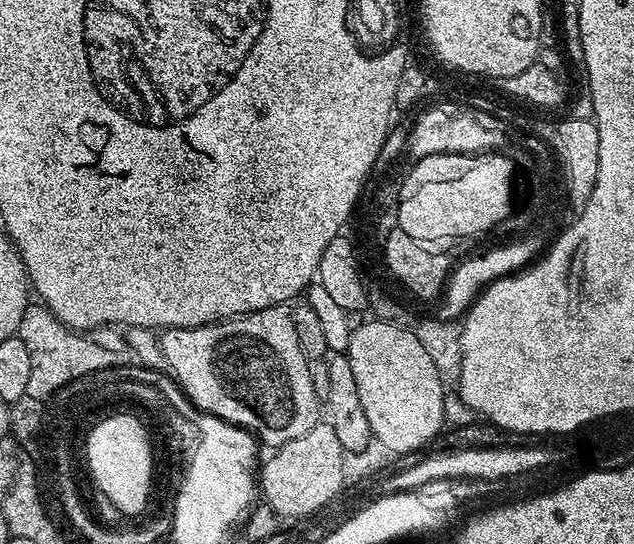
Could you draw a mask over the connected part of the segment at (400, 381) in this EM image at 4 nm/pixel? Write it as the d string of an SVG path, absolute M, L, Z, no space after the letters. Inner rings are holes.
M366 321L358 330L349 333L347 354L351 361L351 370L355 373L355 389L359 389L363 413L367 413L367 425L371 425L373 430L373 439L386 452L398 451L401 455L408 451L417 451L420 447L428 448L434 437L441 434L446 426L444 399L447 387L442 383L430 354L423 349L419 339L412 337L412 334L406 334L402 327L394 323Z

